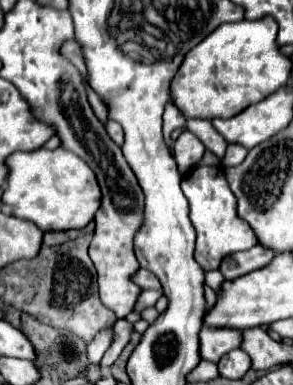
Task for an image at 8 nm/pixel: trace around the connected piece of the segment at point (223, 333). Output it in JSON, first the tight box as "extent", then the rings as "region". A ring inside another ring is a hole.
{"extent":[200,326,242,362],"region":[[[204,326],[200,332],[200,352],[204,360],[218,362],[224,354],[234,348],[240,348],[242,332],[240,330],[210,330]]]}

